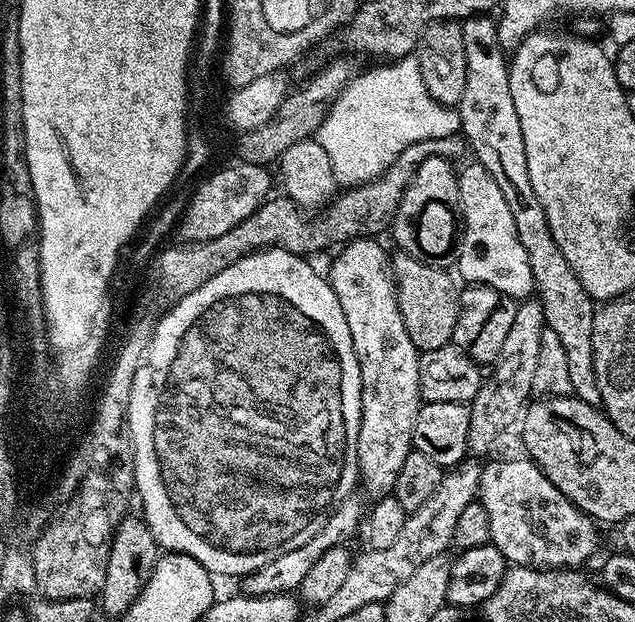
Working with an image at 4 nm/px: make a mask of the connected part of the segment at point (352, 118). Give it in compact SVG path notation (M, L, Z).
M410 54L399 60L378 64L381 64L378 68L362 76L354 75L349 80L336 100L329 105L325 120L315 135L323 150L327 150L327 158L331 158L333 173L341 186L366 184L387 170L387 166L391 166L391 162L395 162L395 158L399 158L407 146L415 146L415 142L423 142L424 139L447 138L461 130L461 118L456 107L435 102L435 98L427 94L416 55Z

